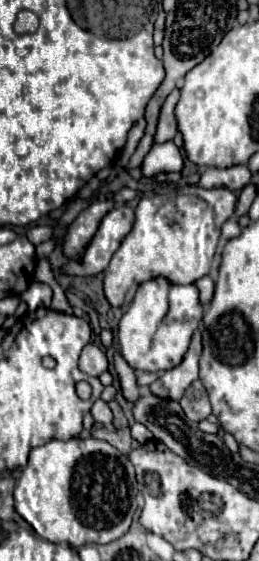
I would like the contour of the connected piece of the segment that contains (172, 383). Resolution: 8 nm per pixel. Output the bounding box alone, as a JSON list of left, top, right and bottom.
[150,331,202,401]

